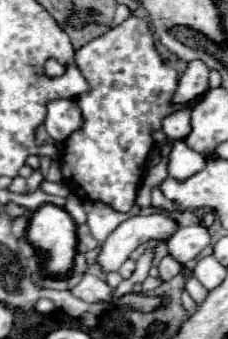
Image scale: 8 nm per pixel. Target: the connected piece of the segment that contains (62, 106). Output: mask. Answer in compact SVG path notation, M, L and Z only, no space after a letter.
M55 99L47 105L47 117L43 123L47 133L57 143L63 143L73 131L83 125L83 113L79 111L75 99Z

